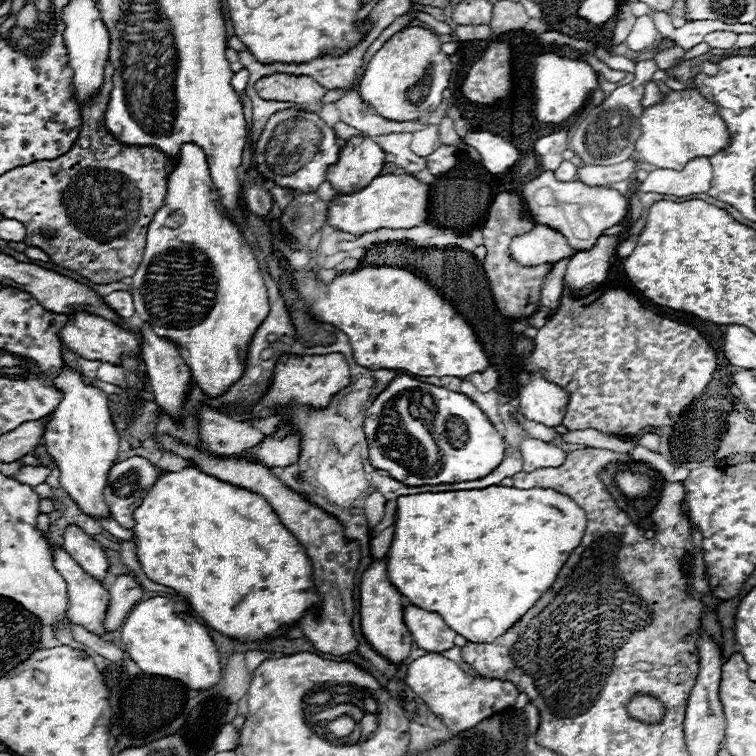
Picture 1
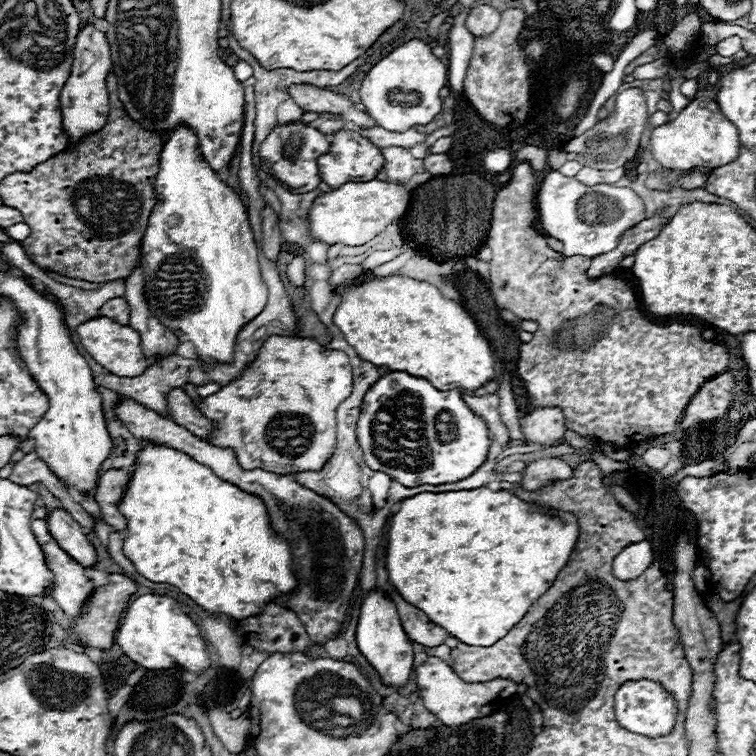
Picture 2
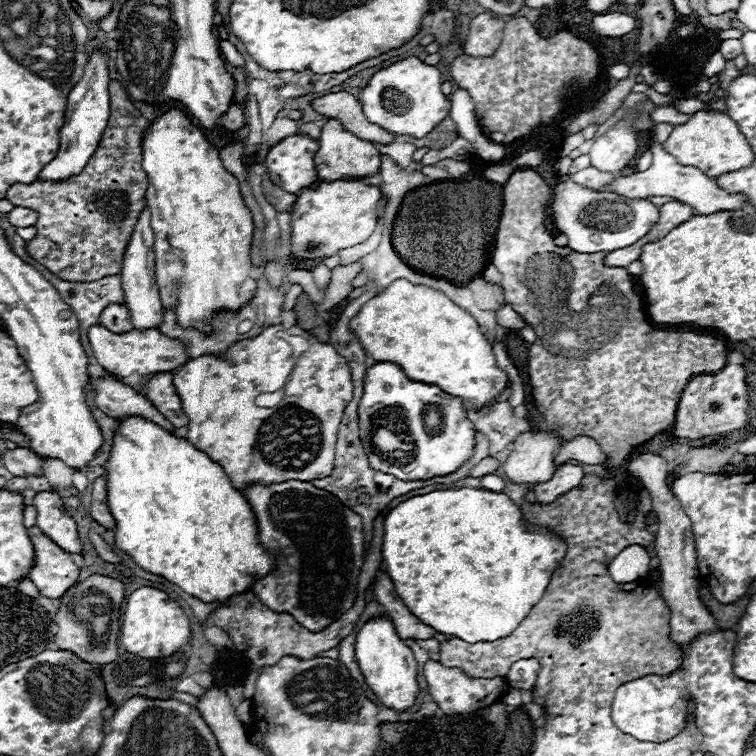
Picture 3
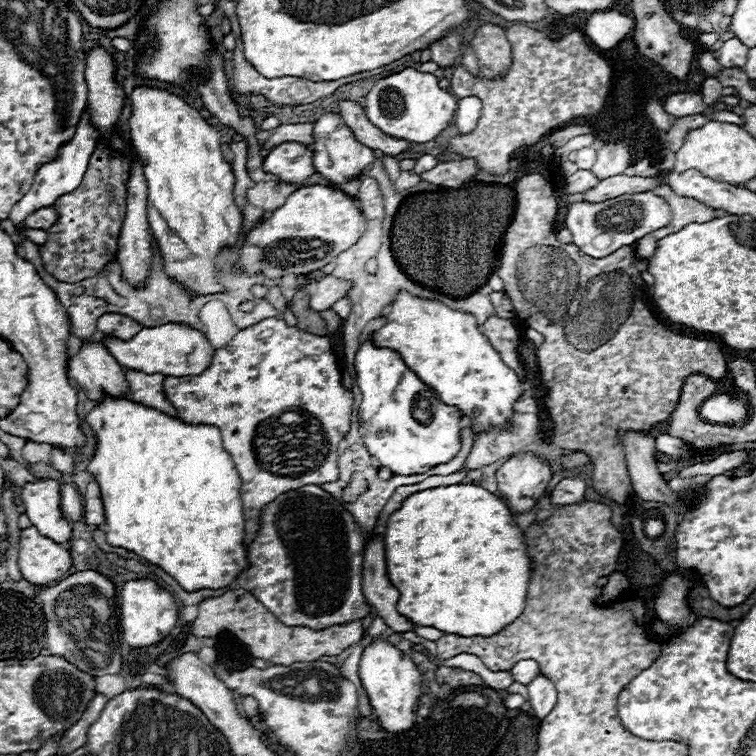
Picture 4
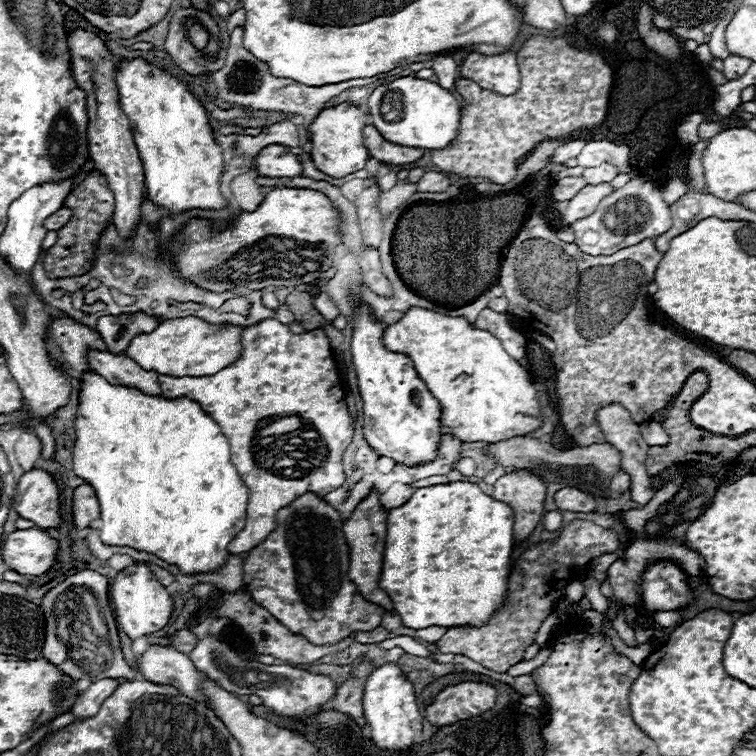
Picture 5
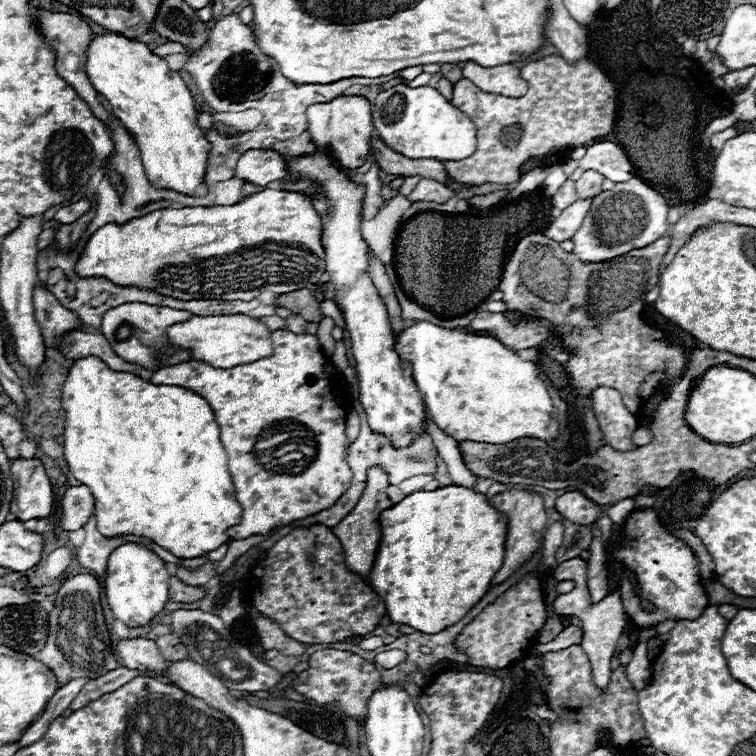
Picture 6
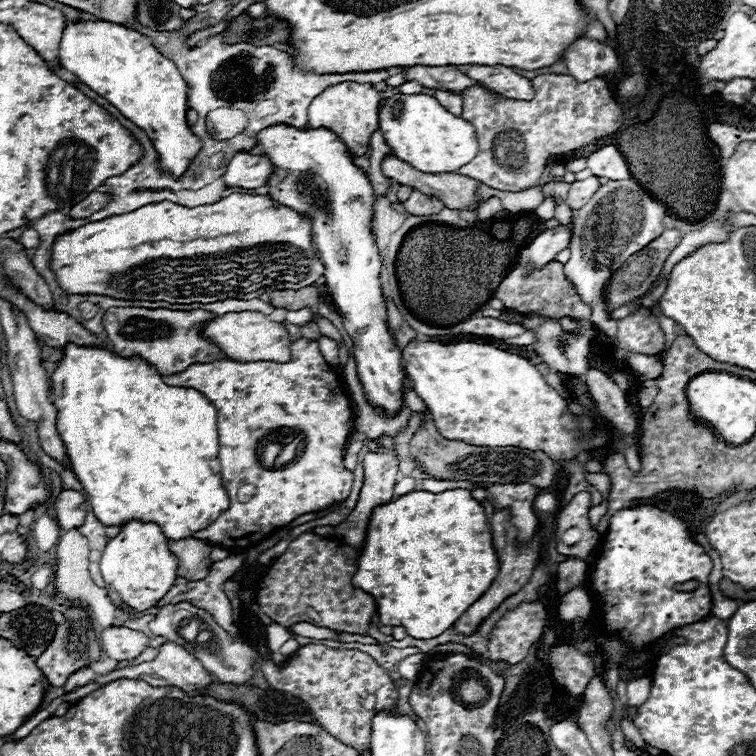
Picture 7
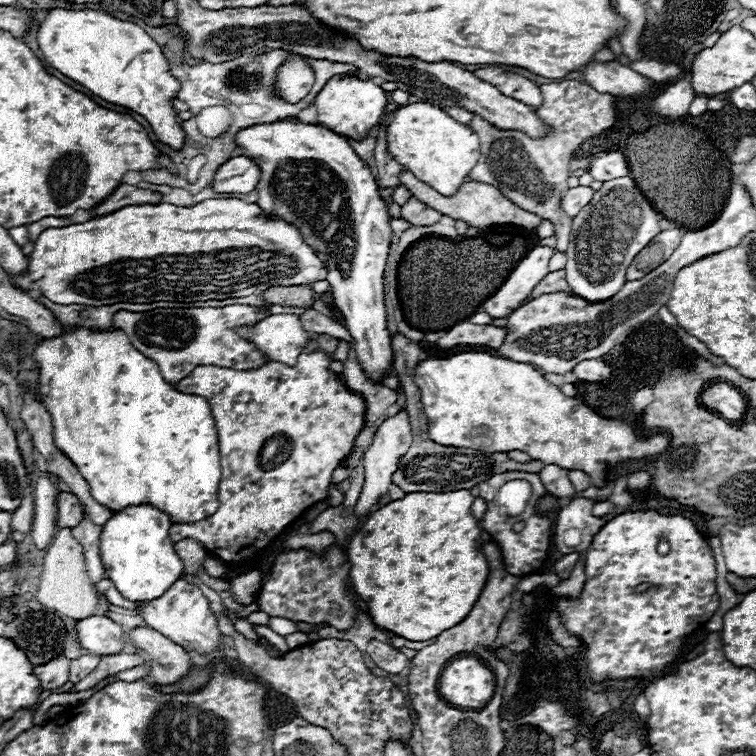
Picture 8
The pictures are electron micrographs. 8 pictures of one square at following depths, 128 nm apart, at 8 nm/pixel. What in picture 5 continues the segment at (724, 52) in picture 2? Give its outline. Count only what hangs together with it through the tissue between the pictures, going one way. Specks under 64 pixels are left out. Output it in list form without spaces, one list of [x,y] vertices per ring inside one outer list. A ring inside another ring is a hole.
[[[728,56],[724,60],[724,68],[722,68],[722,74],[728,78],[728,80],[736,80],[740,76],[744,76],[750,68],[750,60],[744,60],[744,58],[738,58],[738,56]]]

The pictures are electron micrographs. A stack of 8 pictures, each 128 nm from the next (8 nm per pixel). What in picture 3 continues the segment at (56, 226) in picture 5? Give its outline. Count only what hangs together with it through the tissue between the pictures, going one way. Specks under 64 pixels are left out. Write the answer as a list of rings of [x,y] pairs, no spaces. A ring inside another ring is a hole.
[[[16,206],[12,212],[8,212],[8,222],[12,226],[18,226],[18,228],[34,226],[36,220],[38,220],[38,212],[32,210],[32,208],[20,208],[20,206]]]

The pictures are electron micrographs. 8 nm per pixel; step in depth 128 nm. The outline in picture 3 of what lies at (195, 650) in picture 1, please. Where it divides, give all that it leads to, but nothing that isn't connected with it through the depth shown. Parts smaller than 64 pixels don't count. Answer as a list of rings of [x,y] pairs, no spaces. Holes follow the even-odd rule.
[[[150,586],[134,590],[126,598],[126,610],[122,616],[120,646],[142,658],[164,658],[176,650],[186,648],[190,642],[190,622],[178,602],[174,602],[166,592]]]

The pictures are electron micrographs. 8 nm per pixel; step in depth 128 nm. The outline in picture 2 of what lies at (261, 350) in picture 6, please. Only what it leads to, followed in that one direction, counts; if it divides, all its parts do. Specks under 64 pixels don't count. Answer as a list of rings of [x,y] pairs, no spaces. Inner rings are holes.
[[[92,318],[84,324],[80,324],[76,328],[76,334],[78,334],[82,346],[86,348],[86,352],[98,364],[108,368],[116,376],[126,376],[126,378],[140,376],[144,370],[148,370],[156,362],[156,356],[152,356],[152,358],[144,356],[144,352],[140,348],[140,336],[136,330],[132,330],[130,326],[120,326],[108,318]]]

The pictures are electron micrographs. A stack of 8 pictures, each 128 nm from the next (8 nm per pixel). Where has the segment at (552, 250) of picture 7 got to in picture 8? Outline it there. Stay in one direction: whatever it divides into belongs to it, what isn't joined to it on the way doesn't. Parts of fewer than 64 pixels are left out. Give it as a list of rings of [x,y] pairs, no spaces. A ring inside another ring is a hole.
[[[536,246],[524,260],[520,260],[502,288],[494,296],[490,296],[480,306],[480,310],[490,314],[492,318],[510,316],[530,296],[534,286],[548,274],[548,262],[552,254],[554,252],[550,248]]]

